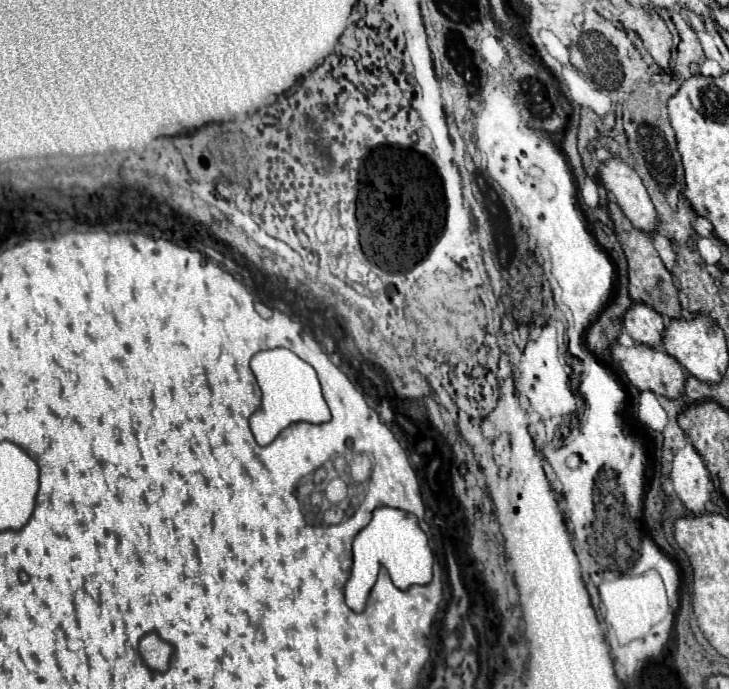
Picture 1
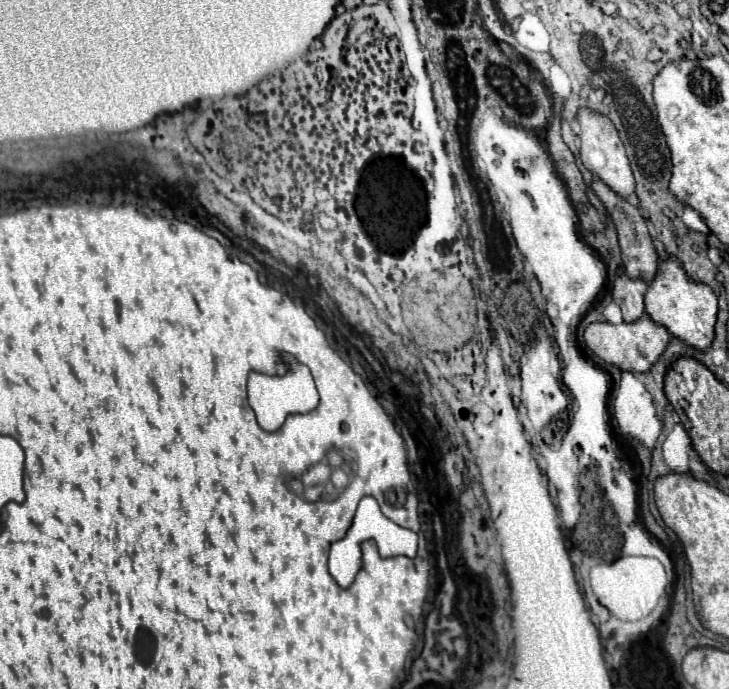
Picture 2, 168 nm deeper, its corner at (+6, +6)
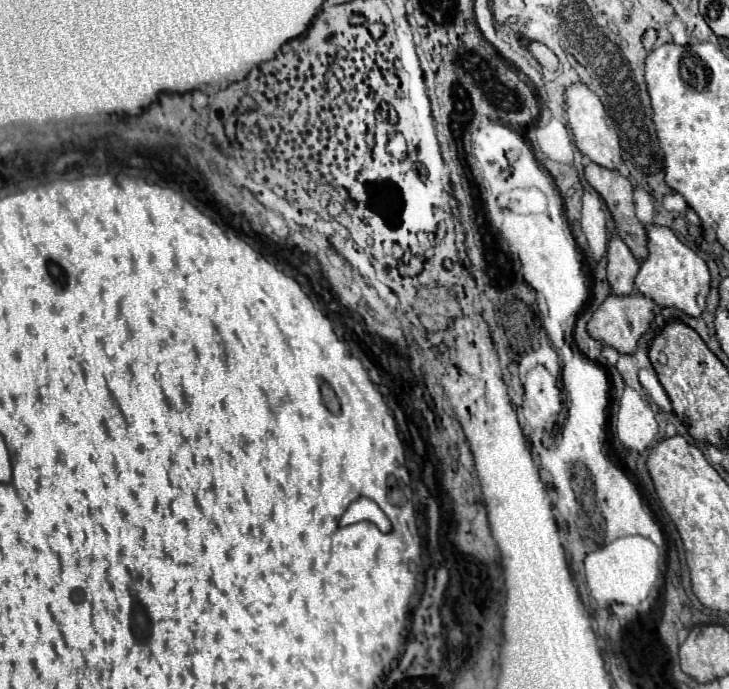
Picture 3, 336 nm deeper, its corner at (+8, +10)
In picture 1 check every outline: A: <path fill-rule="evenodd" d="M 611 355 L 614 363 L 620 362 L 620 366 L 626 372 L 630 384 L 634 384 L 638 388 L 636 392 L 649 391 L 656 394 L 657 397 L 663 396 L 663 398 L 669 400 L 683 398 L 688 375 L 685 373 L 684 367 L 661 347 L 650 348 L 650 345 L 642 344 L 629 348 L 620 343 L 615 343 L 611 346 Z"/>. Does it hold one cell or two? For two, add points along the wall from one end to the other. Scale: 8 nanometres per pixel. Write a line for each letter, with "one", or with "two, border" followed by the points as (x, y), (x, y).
A: one

